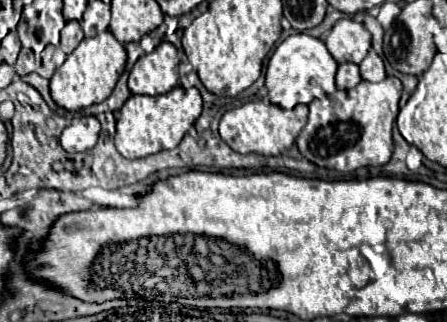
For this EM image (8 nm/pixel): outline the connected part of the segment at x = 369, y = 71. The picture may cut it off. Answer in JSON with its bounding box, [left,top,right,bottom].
[360,50,386,82]

